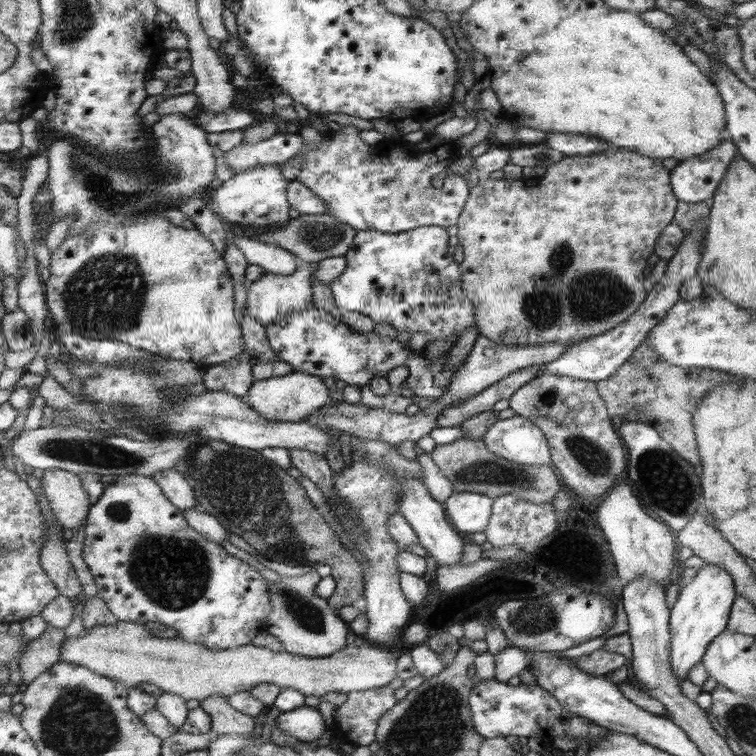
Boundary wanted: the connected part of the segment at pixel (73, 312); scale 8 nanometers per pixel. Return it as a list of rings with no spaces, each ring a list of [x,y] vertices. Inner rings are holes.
[[[144,213],[132,224],[122,226],[108,222],[93,222],[91,228],[82,234],[69,234],[64,242],[51,255],[49,266],[52,274],[45,283],[47,307],[56,330],[62,333],[76,333],[84,338],[119,340],[154,355],[182,362],[194,362],[209,368],[219,362],[236,358],[243,352],[243,334],[240,332],[240,322],[234,318],[234,284],[222,254],[214,250],[212,242],[198,229],[187,229],[170,223],[165,216]]]

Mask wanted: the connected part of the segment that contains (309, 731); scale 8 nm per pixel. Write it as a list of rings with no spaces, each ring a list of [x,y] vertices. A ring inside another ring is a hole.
[[[307,705],[281,712],[276,724],[276,727],[280,727],[287,735],[296,737],[302,743],[318,740],[328,729],[318,708]]]

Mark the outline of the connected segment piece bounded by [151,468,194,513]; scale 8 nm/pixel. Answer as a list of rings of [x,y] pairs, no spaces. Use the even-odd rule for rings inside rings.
[[[170,468],[170,470],[154,472],[154,476],[151,478],[156,481],[166,498],[180,512],[183,513],[194,508],[193,490],[181,472],[176,472],[175,468]]]

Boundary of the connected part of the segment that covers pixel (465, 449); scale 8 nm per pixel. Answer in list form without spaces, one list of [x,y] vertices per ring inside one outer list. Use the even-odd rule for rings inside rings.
[[[462,437],[450,444],[436,445],[430,455],[438,470],[452,483],[454,493],[474,491],[476,494],[489,495],[490,498],[512,495],[534,504],[552,504],[555,495],[560,492],[560,480],[550,465],[522,465],[510,462],[490,452],[483,439]]]

